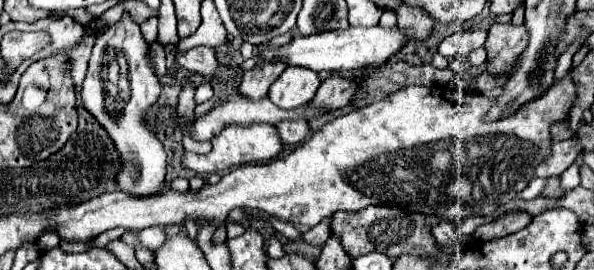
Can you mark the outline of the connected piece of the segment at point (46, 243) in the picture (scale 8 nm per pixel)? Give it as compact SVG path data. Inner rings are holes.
M47 232L37 244L39 244L39 248L43 250L43 252L47 252L47 250L53 250L53 248L57 248L59 246L59 236L57 234L53 234L53 232Z

